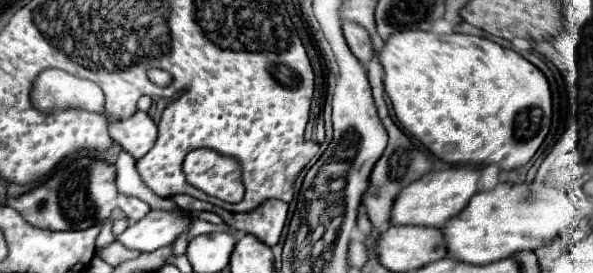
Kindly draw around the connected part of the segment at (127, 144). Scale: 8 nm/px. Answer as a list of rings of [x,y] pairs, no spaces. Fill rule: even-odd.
[[[137,112],[129,120],[111,120],[109,134],[133,158],[141,158],[155,144],[157,126],[147,112]]]

